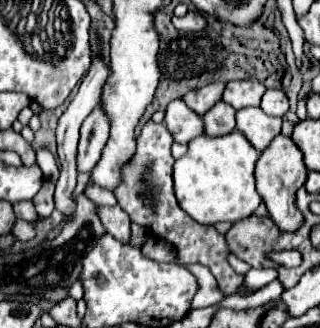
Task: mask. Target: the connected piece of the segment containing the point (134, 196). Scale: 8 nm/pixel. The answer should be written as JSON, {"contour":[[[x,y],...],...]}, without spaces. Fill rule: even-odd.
{"contour":[[[148,121],[142,127],[142,133],[138,135],[138,149],[136,149],[134,161],[130,161],[130,169],[128,169],[132,191],[114,191],[114,195],[120,203],[120,207],[130,215],[132,223],[146,227],[154,235],[158,235],[158,237],[166,239],[170,245],[174,245],[180,265],[186,265],[186,263],[206,265],[212,271],[212,275],[216,277],[218,287],[226,295],[232,295],[242,285],[242,275],[238,275],[226,261],[226,255],[230,251],[224,241],[224,235],[218,233],[212,225],[202,225],[202,223],[194,221],[186,211],[180,209],[180,205],[174,197],[174,191],[172,191],[174,157],[170,153],[172,141],[174,139],[164,123],[156,125],[156,123]]]}

